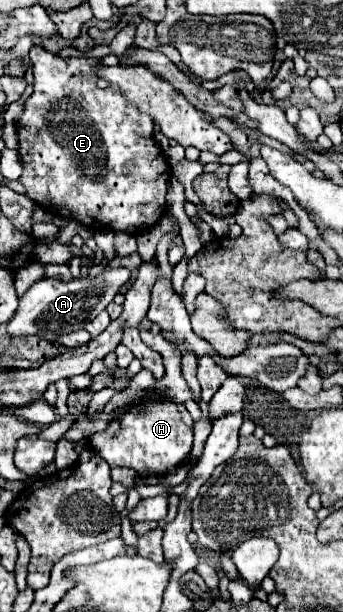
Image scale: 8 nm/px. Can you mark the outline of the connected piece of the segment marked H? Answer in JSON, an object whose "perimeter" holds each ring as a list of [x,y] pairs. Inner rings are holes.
{"perimeter":[[[146,398],[142,410],[124,410],[118,418],[110,420],[106,430],[88,438],[94,452],[104,458],[110,468],[132,468],[138,476],[166,474],[176,470],[192,450],[192,428],[188,428],[178,412],[178,406],[170,400]]]}

